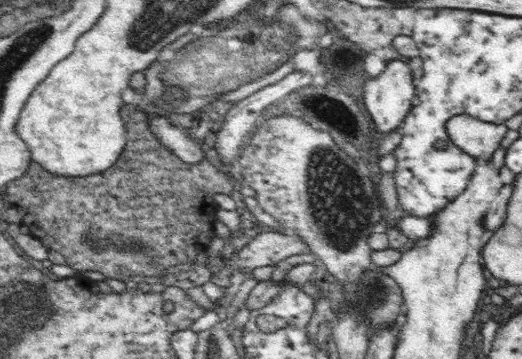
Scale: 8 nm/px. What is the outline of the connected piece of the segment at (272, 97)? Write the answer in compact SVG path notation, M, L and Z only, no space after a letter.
M294 70L277 83L265 86L241 101L236 102L226 113L215 140L215 149L217 150L217 155L221 162L223 162L223 164L234 164L234 162L238 161L238 148L242 146L242 142L248 135L248 132L254 128L254 124L257 122L255 115L260 114L261 110L266 108L266 106L280 101L286 94L294 92L298 90L298 88L302 88L302 86L308 86L308 84L311 83L312 75L310 75L310 73Z

